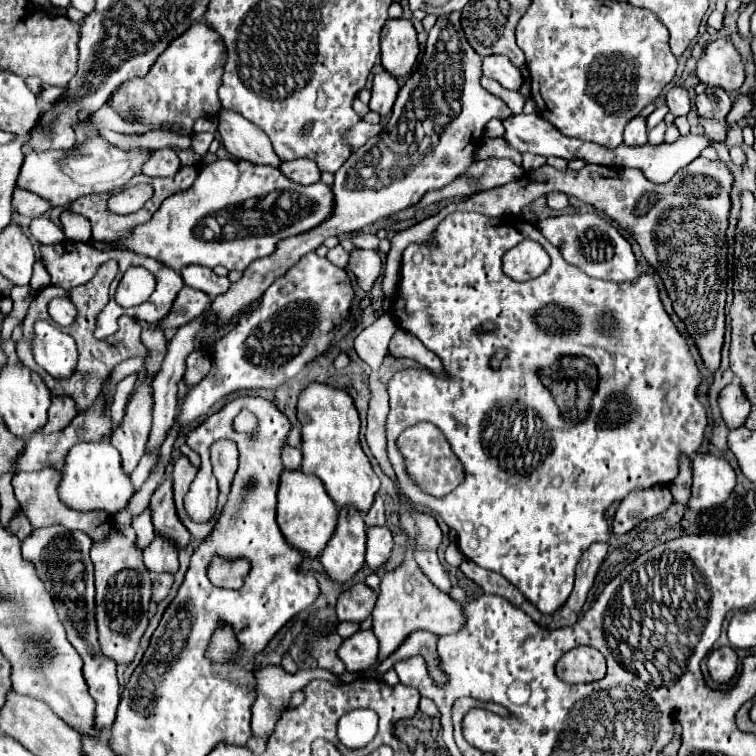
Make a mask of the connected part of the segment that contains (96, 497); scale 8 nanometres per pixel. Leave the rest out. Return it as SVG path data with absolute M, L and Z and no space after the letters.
M109 441L79 443L69 451L59 485L59 497L63 503L81 511L105 511L109 515L117 515L129 505L133 495L135 489L129 475L125 475L121 469L121 457Z

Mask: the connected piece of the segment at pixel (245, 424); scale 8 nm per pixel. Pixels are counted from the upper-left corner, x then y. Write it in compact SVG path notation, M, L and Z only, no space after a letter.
M241 411L241 413L235 417L235 431L251 433L251 431L255 431L255 425L257 425L257 419L255 419L255 415L249 413L249 411Z

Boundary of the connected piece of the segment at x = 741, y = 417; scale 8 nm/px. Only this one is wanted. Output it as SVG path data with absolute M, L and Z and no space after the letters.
M735 381L727 385L719 395L719 407L723 413L723 419L729 429L743 427L749 417L749 401L741 389L741 385Z

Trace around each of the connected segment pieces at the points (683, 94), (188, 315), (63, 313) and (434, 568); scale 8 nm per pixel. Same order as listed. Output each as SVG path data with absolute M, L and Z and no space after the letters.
M671 87L669 93L667 93L667 105L669 105L669 111L679 117L679 115L687 115L689 109L691 109L691 101L689 101L689 95L683 87Z
M183 287L173 303L173 309L169 311L169 317L165 317L165 321L155 323L155 327L159 329L177 329L185 323L189 323L191 319L195 319L205 307L209 305L209 295L191 289L191 287Z
M67 297L52 299L49 303L48 311L52 320L62 326L70 325L77 314L75 306Z
M413 545L413 555L415 555L415 561L419 563L421 571L431 579L431 583L435 587L439 587L441 591L449 591L451 589L451 581L449 581L449 575L445 573L439 557L435 551L419 551L415 545Z

